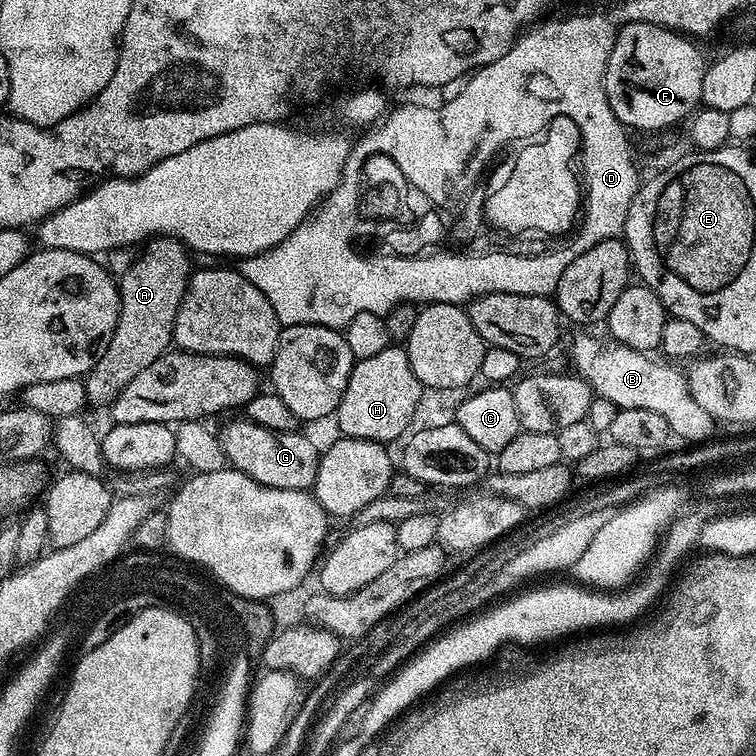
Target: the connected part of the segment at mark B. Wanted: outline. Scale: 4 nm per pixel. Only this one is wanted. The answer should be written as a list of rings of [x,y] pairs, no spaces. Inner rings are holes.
[[[576,336],[572,340],[572,364],[575,375],[592,387],[596,396],[606,398],[617,408],[655,410],[662,414],[670,426],[673,437],[681,436],[690,442],[704,442],[713,434],[714,421],[698,402],[688,393],[688,382],[679,367],[663,359],[652,360],[649,353],[636,352],[624,344],[617,344],[611,338],[600,341],[596,336]],[[664,363],[664,364],[663,364]],[[672,367],[672,368],[671,368]]]

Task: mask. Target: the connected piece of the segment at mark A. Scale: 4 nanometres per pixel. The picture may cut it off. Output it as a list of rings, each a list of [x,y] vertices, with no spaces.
[[[171,234],[157,235],[145,244],[148,245],[144,253],[137,255],[126,274],[119,277],[120,313],[116,329],[106,350],[97,356],[96,365],[83,379],[87,403],[92,408],[111,406],[137,374],[142,374],[150,362],[158,362],[173,347],[174,322],[194,271],[194,260],[189,249]]]

